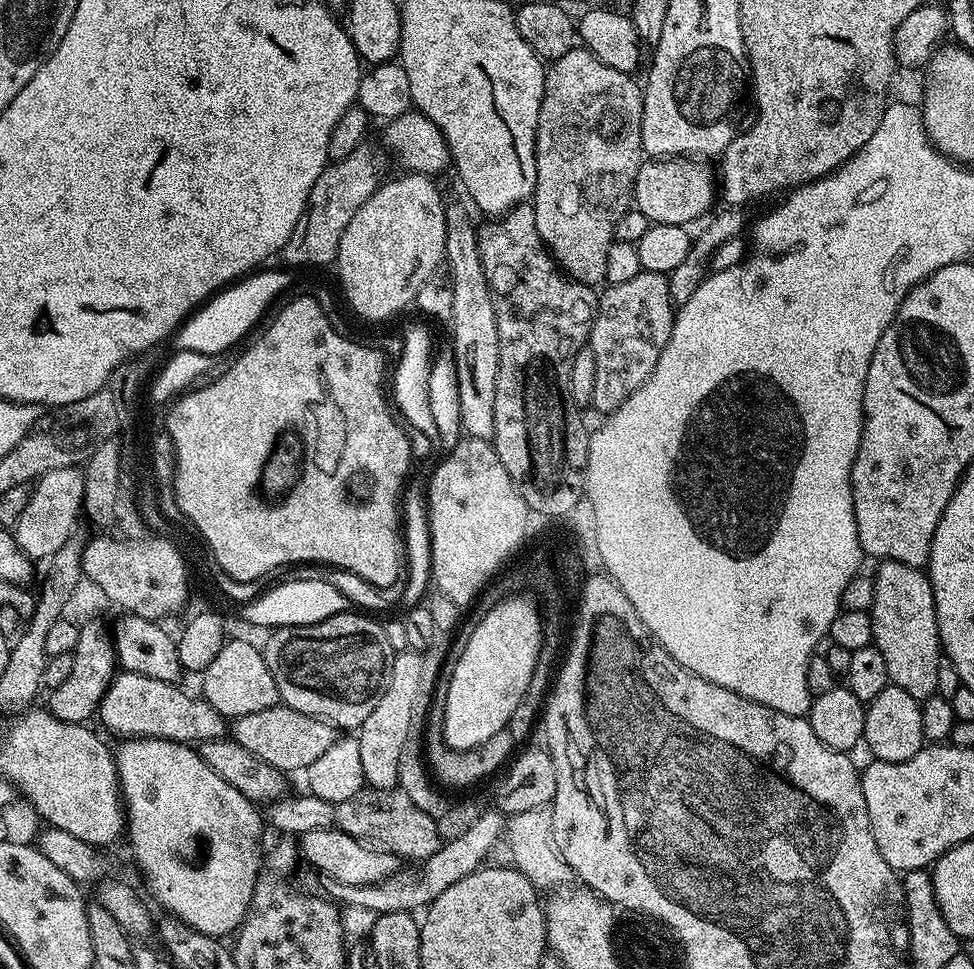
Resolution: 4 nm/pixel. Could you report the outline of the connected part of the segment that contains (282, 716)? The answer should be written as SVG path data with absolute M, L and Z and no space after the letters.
M278 702L273 708L235 717L230 724L230 736L238 746L262 758L262 762L273 764L282 773L293 774L299 768L300 771L308 769L325 750L330 750L338 738L338 732L324 720L285 708L283 703Z

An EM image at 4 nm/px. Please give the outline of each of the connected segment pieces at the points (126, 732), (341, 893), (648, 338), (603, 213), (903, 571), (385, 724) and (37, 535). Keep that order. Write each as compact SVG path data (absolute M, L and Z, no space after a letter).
M121 671L113 676L112 684L100 700L98 720L104 723L103 731L113 732L114 735L120 736L119 738L149 736L159 740L177 740L178 743L189 746L204 740L221 739L226 732L226 717L218 710L214 710L214 706L210 706L207 700L199 695L191 696L190 693L176 687L180 686L175 683L167 684L158 678L146 678L142 674Z
M499 810L481 811L480 816L465 832L459 836L445 839L428 859L425 859L414 872L397 874L386 877L377 884L367 884L366 886L350 886L349 884L329 883L327 895L333 901L341 905L349 904L352 908L365 908L371 914L383 914L386 912L410 912L427 909L442 894L442 890L450 890L454 882L462 882L470 874L474 874L487 860L492 852L492 847L505 835L506 816Z
M641 270L627 282L608 284L599 293L587 347L594 354L594 394L591 407L611 414L650 378L666 342L670 342L674 305L667 276Z
M573 46L562 58L551 61L544 78L544 97L542 106L538 110L538 130L536 131L536 191L534 193L534 207L536 209L536 225L542 242L552 253L553 260L562 269L565 276L577 280L579 284L589 286L603 285L606 272L606 250L610 250L612 241L616 239L614 226L618 226L618 218L626 214L626 210L633 207L632 191L636 175L642 163L642 106L644 93L639 83L632 81L633 77L622 70L614 70L614 66L606 66L606 62L599 60L593 52L583 46Z
M883 561L874 572L874 602L870 609L874 647L886 658L889 681L921 702L937 695L942 649L934 610L932 583L919 568Z
M405 650L393 655L388 670L388 685L378 698L378 706L370 710L370 718L362 722L358 729L358 750L362 753L362 774L369 789L397 787L398 758L402 758L402 746L406 746L406 733L410 731L410 710L414 710L414 701L418 699L418 690L422 687L422 666L424 657L419 652Z
M63 466L35 481L28 495L26 510L16 520L14 535L18 546L33 562L47 561L67 540L73 539L76 519L84 506L84 474L79 467Z

